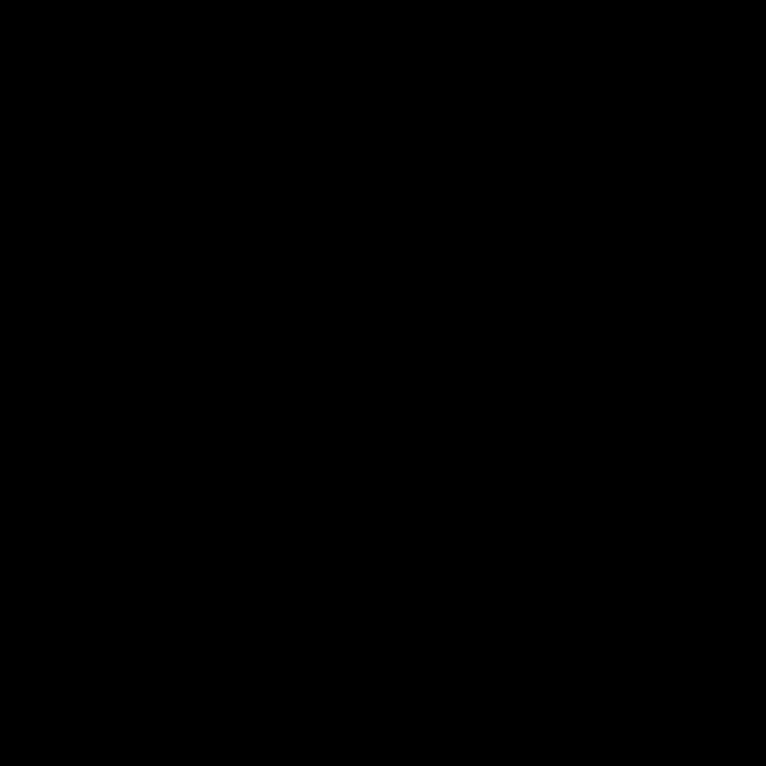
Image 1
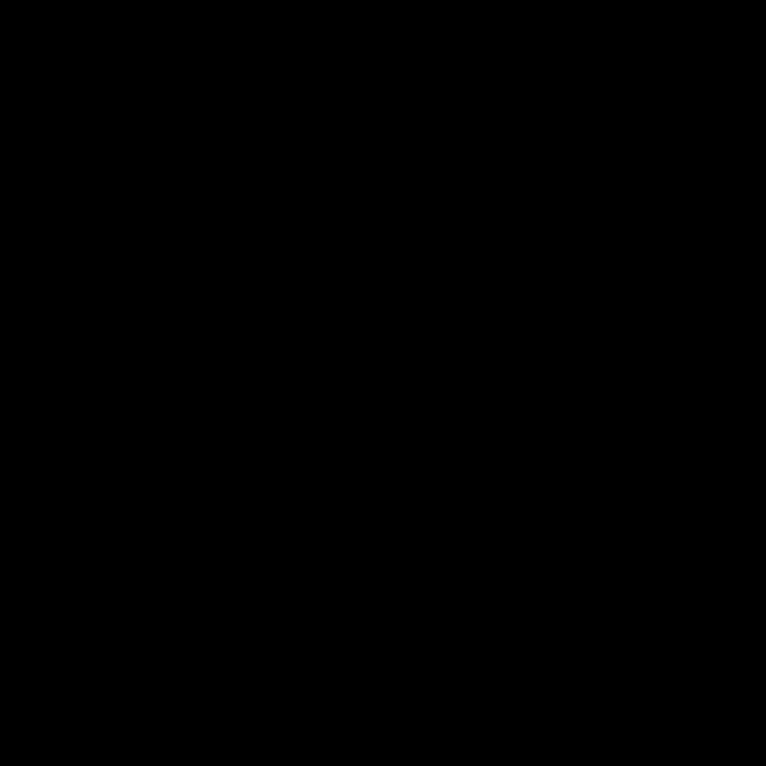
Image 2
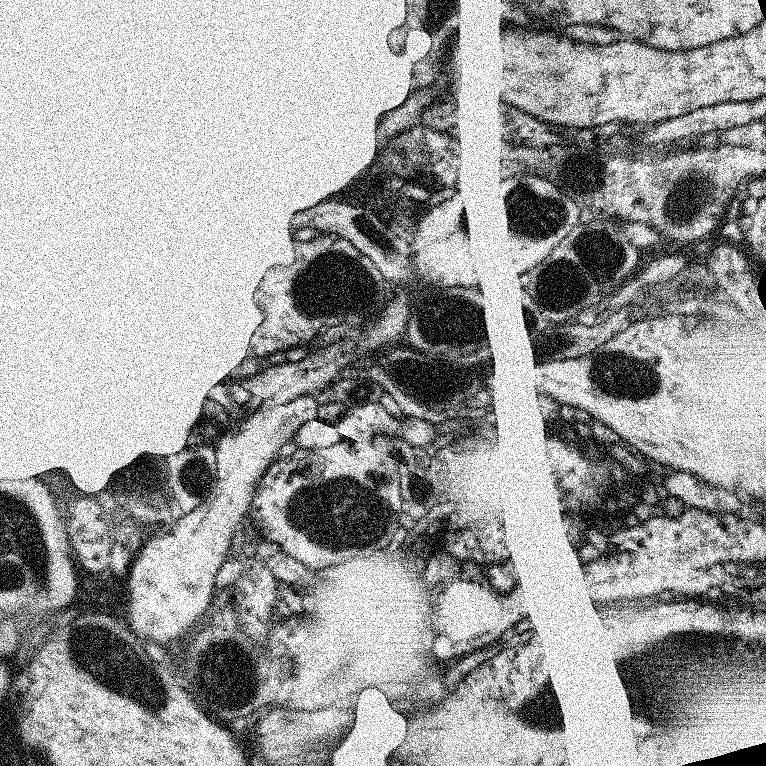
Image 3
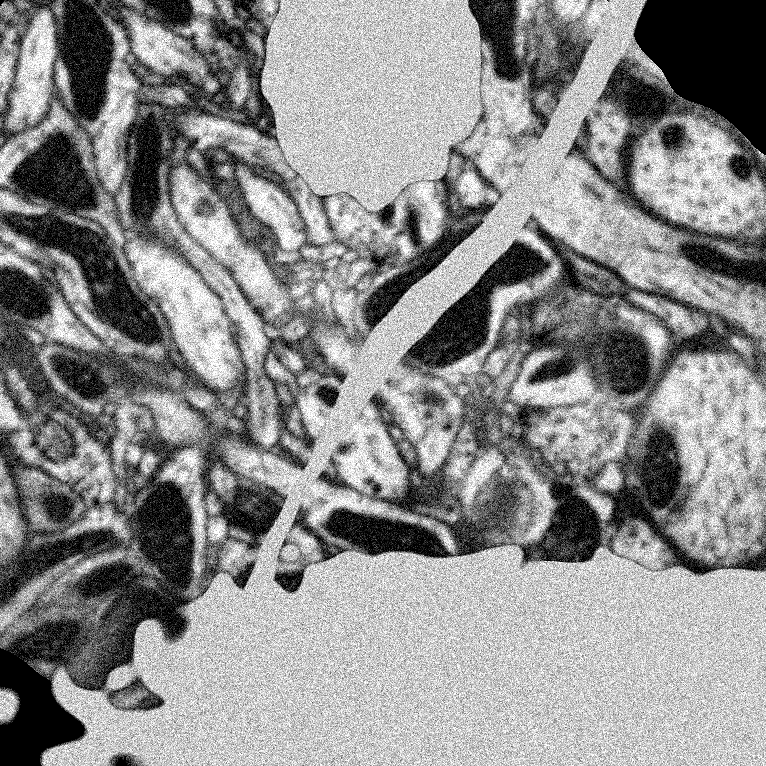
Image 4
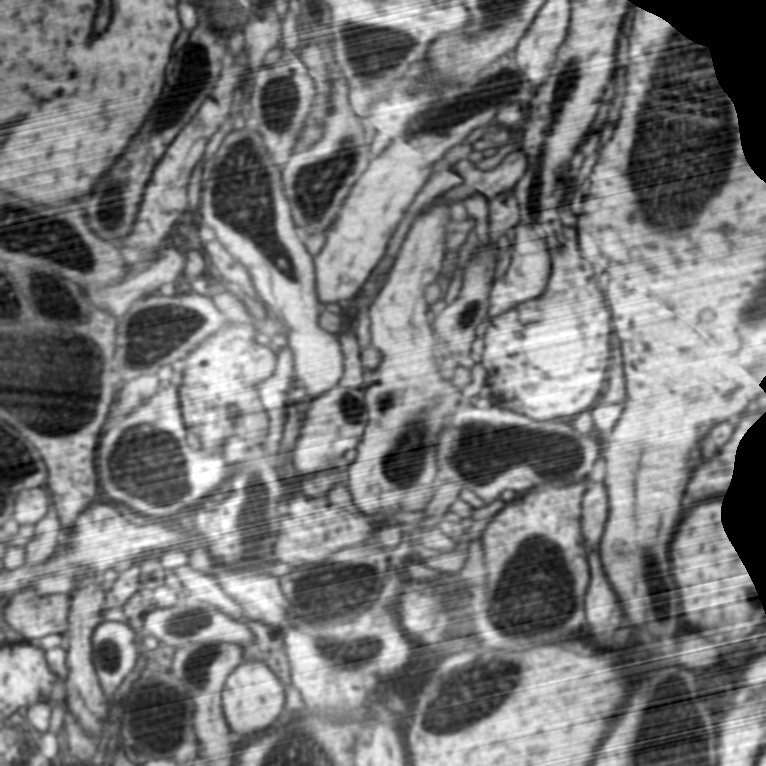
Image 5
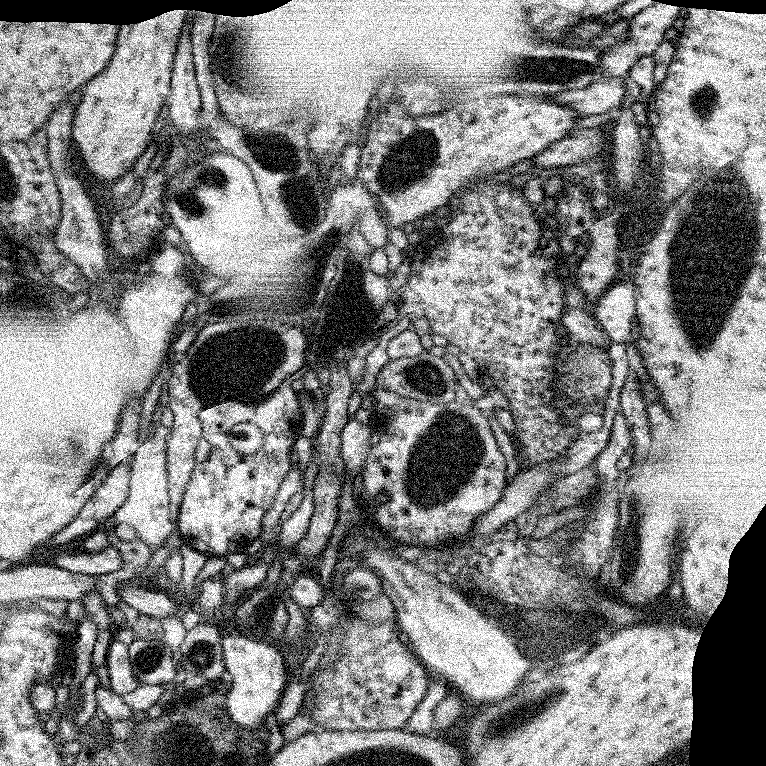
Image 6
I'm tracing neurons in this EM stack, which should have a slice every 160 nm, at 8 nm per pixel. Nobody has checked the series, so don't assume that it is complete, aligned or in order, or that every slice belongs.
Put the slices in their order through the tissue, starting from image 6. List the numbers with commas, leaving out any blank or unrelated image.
6, 3, 5, 4

